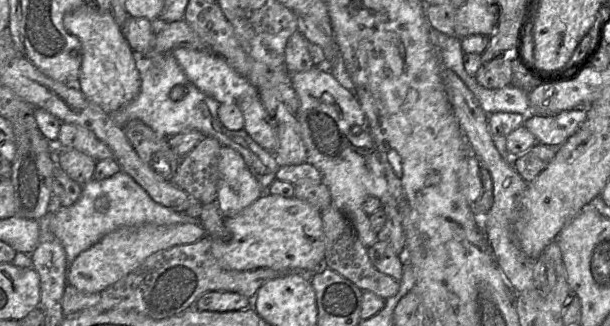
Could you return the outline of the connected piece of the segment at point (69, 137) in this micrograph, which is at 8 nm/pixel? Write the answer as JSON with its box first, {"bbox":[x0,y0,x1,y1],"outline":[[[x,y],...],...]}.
{"bbox":[57,123,113,161],"outline":[[[61,123],[57,138],[60,148],[73,148],[95,161],[113,158],[110,148],[89,129],[76,124]]]}

